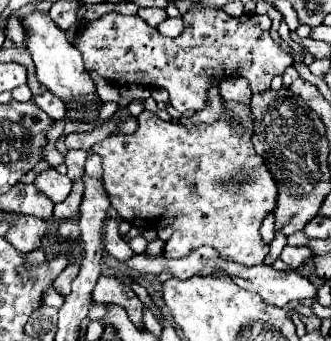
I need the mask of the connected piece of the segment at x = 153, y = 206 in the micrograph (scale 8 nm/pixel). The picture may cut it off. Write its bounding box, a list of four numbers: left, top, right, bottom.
[68,101,278,267]

